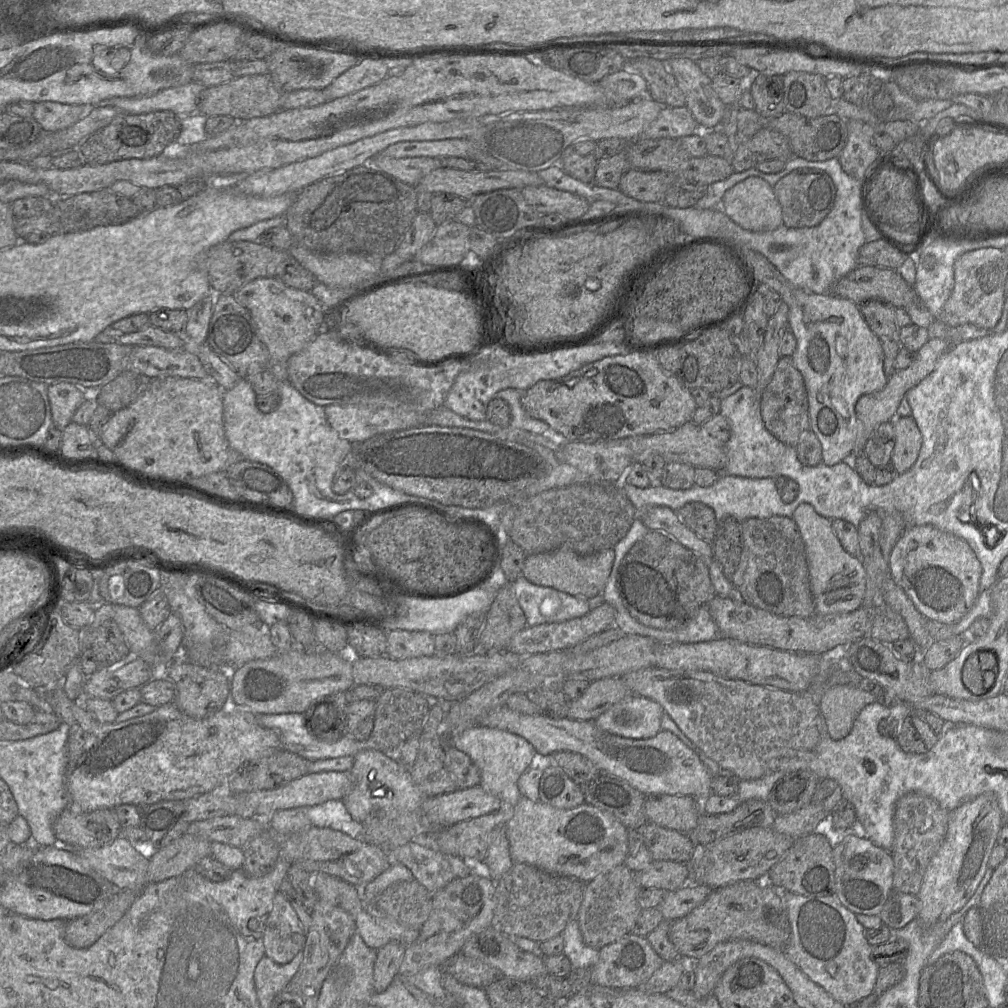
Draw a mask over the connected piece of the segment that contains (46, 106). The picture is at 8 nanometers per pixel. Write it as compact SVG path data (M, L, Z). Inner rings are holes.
M43 101L33 104L32 118L43 132L55 132L68 128L83 119L90 107L85 105L62 104Z

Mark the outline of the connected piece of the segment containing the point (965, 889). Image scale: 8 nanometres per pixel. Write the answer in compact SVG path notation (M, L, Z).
M981 794L950 811L945 838L931 859L916 895L920 901L918 918L926 929L948 920L974 895L1003 825L1001 809L992 794Z

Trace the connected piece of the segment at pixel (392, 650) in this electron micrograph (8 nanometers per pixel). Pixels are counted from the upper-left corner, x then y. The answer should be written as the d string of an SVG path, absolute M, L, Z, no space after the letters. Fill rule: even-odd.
M394 629L387 632L386 656L407 659L436 653L434 635L426 631Z

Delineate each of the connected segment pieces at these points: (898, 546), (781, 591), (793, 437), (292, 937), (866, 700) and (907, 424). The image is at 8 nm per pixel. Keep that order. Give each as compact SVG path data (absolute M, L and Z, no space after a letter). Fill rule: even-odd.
M932 525L908 526L893 547L889 564L894 582L930 622L954 624L979 596L982 566L974 550L964 539Z
M772 516L740 522L742 553L737 570L729 580L752 606L779 616L810 617L816 613L811 594L804 541L792 518Z
M781 357L770 383L760 394L760 412L765 428L780 442L796 447L800 436L810 430L808 399L801 373L791 357Z
M277 892L264 931L265 955L276 963L287 964L303 950L305 941L306 930L296 911Z
M854 684L835 685L820 700L820 712L832 739L845 738L852 730L859 713L877 697Z
M912 416L894 419L895 446L891 464L898 475L907 472L914 465L919 455L923 438L921 431Z

